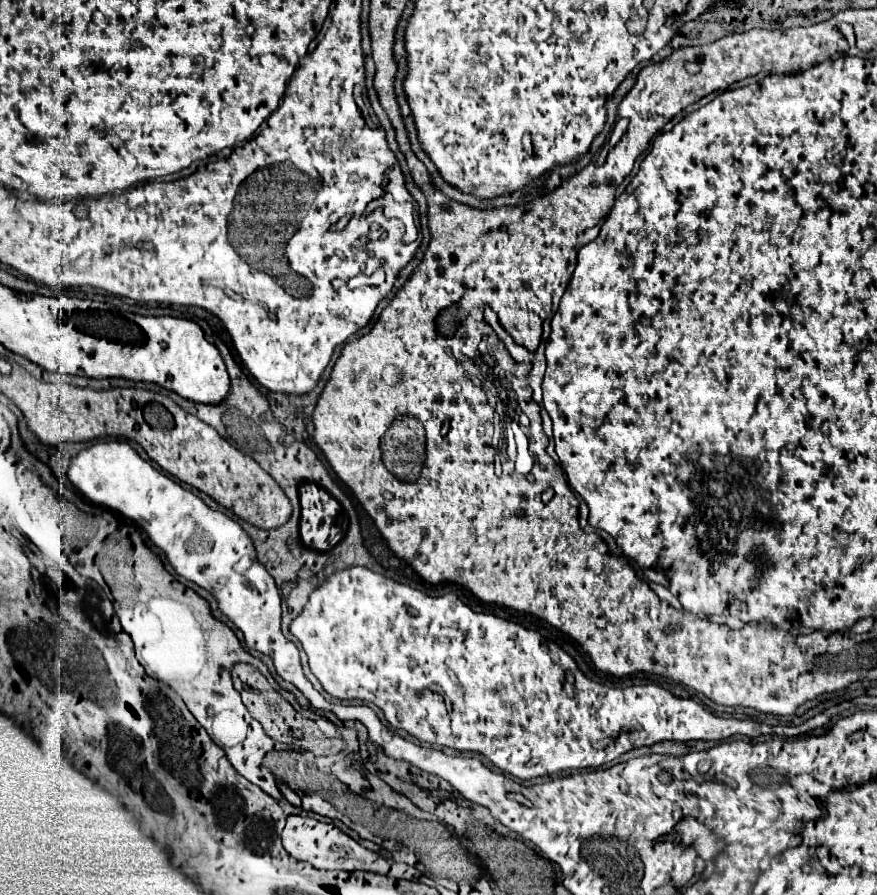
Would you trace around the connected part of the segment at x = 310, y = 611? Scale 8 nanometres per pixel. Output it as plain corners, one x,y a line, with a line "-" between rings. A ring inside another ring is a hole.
349,567
337,573
331,573
329,577
325,577
321,581
321,585
309,595
307,605
303,607
303,611
293,619
291,623
291,633
301,641
307,657
309,657
309,669
311,673
321,681
323,689
337,699
359,699
359,701
369,701
375,703
383,713
385,719
395,727
395,729
403,729
409,735
413,735
419,741
431,743
431,745
441,745
441,747
449,747
449,749
457,749
457,751
477,751
481,755
485,755
493,765
497,765
501,771
519,777
519,779
533,779
533,777
541,777
541,775
549,775
549,773
557,773
563,769
585,769
585,767
601,767
613,759
617,759
619,755
643,747
643,745
655,745
659,741
691,741
691,739
703,739
703,741
723,741
729,739
733,735
749,735
749,737
759,737
759,735
767,735
767,733
775,733
775,735
784,736
786,738
797,737
804,735
805,725
800,724
801,727
769,727
769,725
761,725
755,721
739,721
739,719
721,719
711,715
709,711
705,711
697,701
693,699
681,699
675,697
673,693
669,693
663,687
657,685
639,685
639,687
625,687
625,689
615,689
615,687
607,687
601,683
591,681
589,677
585,677
575,661
571,657
563,655
563,663
557,659
553,661
551,651
547,647
547,643
543,641
543,637
533,631
533,629
525,629
519,623
513,621
505,621
499,619
495,615
487,615
487,613
475,613
471,607
467,607
455,593
447,593
443,597
429,597
405,583
399,583
395,579
389,579
381,573
375,573
367,567
-
565,669
573,669
575,673
575,697
567,697
567,693
563,691
563,675
-
431,685
439,685
441,693
449,697
451,701
451,713
445,709
443,705
443,695
435,693
435,691
427,691
425,687

